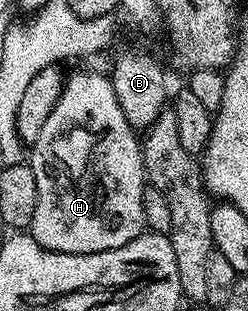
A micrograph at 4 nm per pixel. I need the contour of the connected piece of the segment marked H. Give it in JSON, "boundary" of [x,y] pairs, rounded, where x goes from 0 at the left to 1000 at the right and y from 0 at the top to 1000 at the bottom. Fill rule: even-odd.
{"boundary":[[[315,228],[298,244],[262,257],[250,309],[226,325],[210,363],[194,363],[194,389],[177,389],[177,415],[161,415],[161,441],[129,463],[137,486],[113,502],[125,543],[145,556],[145,685],[129,698],[113,743],[177,801],[238,807],[278,820],[351,820],[403,814],[435,801],[468,801],[484,788],[516,788],[552,756],[577,752],[589,714],[581,711],[581,646],[573,624],[597,598],[589,534],[573,514],[573,466],[540,412],[516,402],[500,376],[500,350],[484,350],[484,325],[468,325],[460,277],[444,270],[423,238],[391,241],[379,228]]]}

